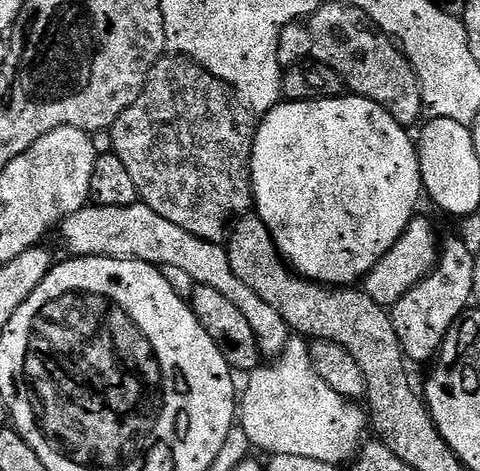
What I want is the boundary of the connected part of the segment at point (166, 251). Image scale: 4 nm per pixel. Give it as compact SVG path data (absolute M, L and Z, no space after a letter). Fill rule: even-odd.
M137 201L135 203L130 204L128 207L109 207L107 205L89 205L87 207L83 207L82 209L78 209L73 213L73 215L68 215L66 218L62 220L59 224L58 232L60 231L60 235L64 238L64 243L66 246L69 247L71 254L73 256L79 257L81 255L111 255L113 257L139 257L142 259L149 260L157 265L165 265L164 263L168 263L173 259L174 262L180 263L180 267L182 270L185 271L188 275L197 275L200 278L199 282L204 285L211 284L213 281L215 286L220 288L221 293L227 295L229 299L235 301L240 310L243 311L245 317L250 321L250 325L254 329L254 333L256 334L256 342L261 350L261 352L268 353L268 351L272 351L271 353L278 353L283 350L285 343L288 342L290 338L290 328L287 323L284 322L284 316L281 315L280 311L277 307L271 307L270 304L266 302L265 299L262 298L260 295L256 295L254 293L254 289L250 289L243 283L237 275L232 274L232 270L230 269L230 265L228 264L228 252L225 250L223 246L219 242L216 241L209 241L207 239L200 239L196 235L191 235L189 231L186 229L182 229L178 225L174 225L174 221L170 221L167 219L163 213L161 213L155 206L149 205L147 202L146 204L143 201Z

